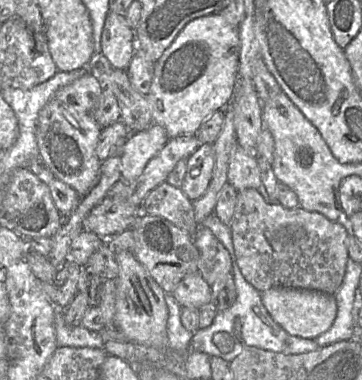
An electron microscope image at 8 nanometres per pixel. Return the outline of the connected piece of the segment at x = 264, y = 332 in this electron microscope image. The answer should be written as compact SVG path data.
M214 213L207 216L200 223L200 226L208 228L228 251L237 298L230 308L216 313L209 327L198 328L190 341L189 350L191 352L203 352L209 356L217 356L230 362L247 347L257 347L284 354L303 354L319 349L320 346L315 339L289 334L270 316L262 303L261 293L245 280L238 267L230 227L223 224Z

